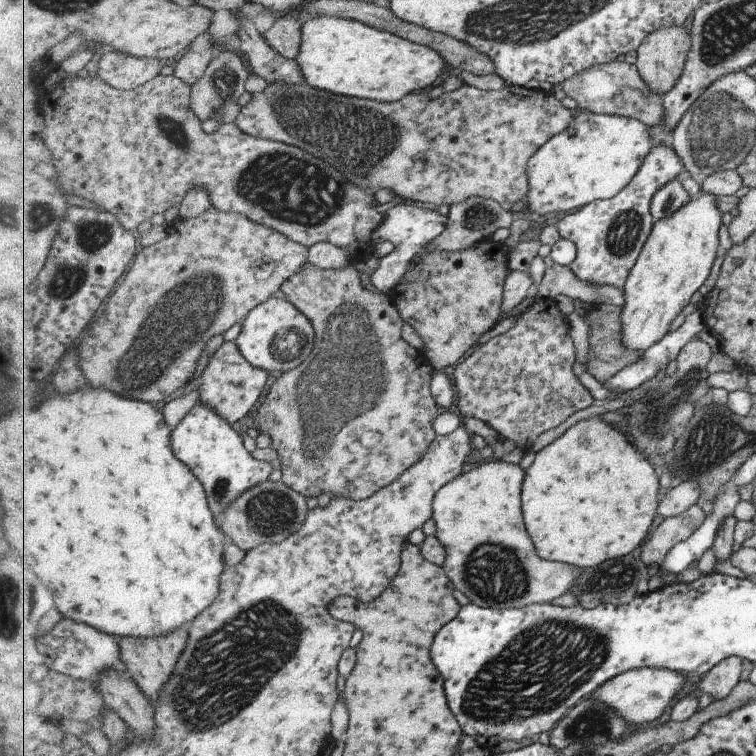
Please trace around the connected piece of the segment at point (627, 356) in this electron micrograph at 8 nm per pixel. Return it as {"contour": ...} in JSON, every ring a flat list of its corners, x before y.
{"contour":[[603,303,601,305,593,306,595,312,591,314,591,322,593,322,593,330,591,330,591,355,587,356,587,370,588,372,600,383,604,384,610,381,619,371,634,365,639,360,643,360,643,352,633,352,629,348,625,348,623,344,623,324,621,324,621,312,623,312,622,306,610,305]]}

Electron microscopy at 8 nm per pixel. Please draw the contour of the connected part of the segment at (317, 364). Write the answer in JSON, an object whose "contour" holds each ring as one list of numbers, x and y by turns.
{"contour":[[307,263,299,272,293,274,289,280,285,280,283,286,279,288,280,295,285,296,297,310,303,312,311,322,312,328,315,327,316,348,313,356,301,366,281,374,275,380,265,400,254,413,253,427,259,433,267,434,273,439,272,448,276,450,277,457,281,462,282,479,291,488,299,493,306,494,309,498,317,498,320,494,330,493,330,500,333,500,333,498,367,500,375,492,389,486,399,476,403,476,414,464,417,464,429,452,429,448,433,446,437,436,435,430,433,430,433,422,439,416,439,408,437,408,436,397,432,395,433,375,436,374,437,370,427,361,427,357,422,350,417,350,416,346,409,344,409,341,404,339,403,332,406,322,397,310,392,297,379,292,377,289,372,292,367,288,363,288,361,273,353,264,351,267,337,270,321,269]]}

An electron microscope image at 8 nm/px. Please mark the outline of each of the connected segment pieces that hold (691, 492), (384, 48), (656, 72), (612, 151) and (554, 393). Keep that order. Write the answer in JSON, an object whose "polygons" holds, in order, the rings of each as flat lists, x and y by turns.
{"polygons":[[[685,480,675,488,668,490,660,501,658,514,666,519,669,516,677,516,697,505,701,498,701,488,693,480]],[[320,16,304,24,301,50,295,60,301,65,304,83,317,90,388,103,433,86,448,64,433,48,338,16]],[[689,25,659,28,648,36,637,51,635,64,641,78,653,92,657,92,661,96,668,95,673,88,677,88,677,84,681,82,681,76,685,74,685,65,688,63,689,51,692,50,693,44,688,28]],[[578,111,571,126,545,143,529,162,528,212,569,214,593,201,610,199,635,178,653,147,651,127,640,120]],[[537,299,528,309,520,315,516,324,510,328,507,332,495,336,491,340,487,341,475,354,472,354,465,360,461,360,452,370,450,370,451,379,454,382,454,386,457,392,457,401,455,411,459,416,473,416,473,418,479,418,484,423,492,426,502,439,513,440,517,444,518,448,529,449,533,442,547,430,551,428,557,428,559,424,563,424,571,414,575,414,578,410,591,406,595,400,593,396,589,394,589,390,581,384,579,378,575,376,575,344,573,344,573,338,571,338,571,332,569,332,569,322,566,321,566,315,561,313,559,306,553,299]]]}

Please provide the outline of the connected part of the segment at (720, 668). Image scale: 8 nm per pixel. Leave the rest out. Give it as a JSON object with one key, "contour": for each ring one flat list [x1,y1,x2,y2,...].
{"contour":[[731,656,723,660,699,680,698,688,712,696,714,701,725,700,739,684,739,678,743,674,743,664,745,662,741,656]]}

